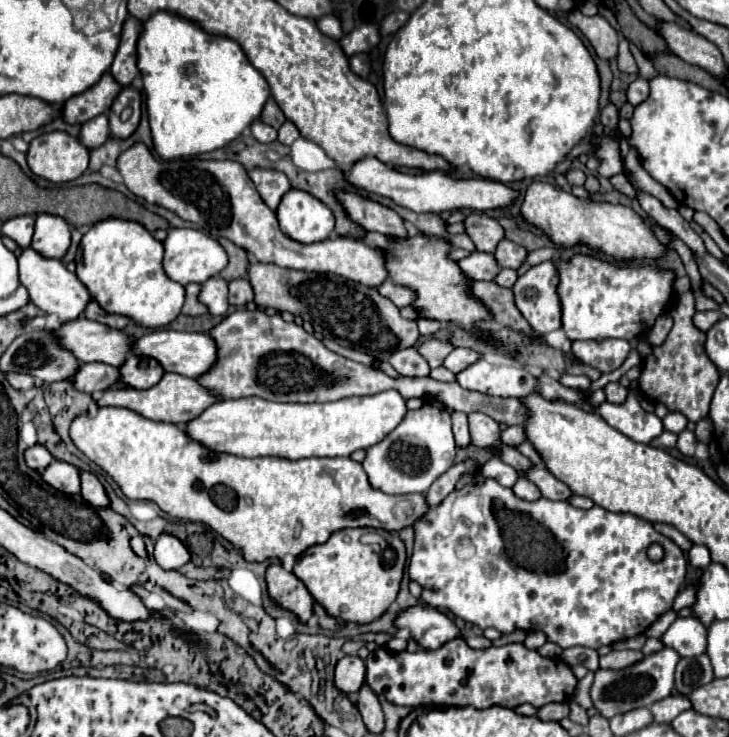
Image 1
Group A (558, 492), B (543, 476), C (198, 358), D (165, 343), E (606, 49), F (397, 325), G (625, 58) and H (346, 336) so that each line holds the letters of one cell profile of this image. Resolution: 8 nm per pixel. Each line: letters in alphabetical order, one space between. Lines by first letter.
A B
C D
E
F H
G

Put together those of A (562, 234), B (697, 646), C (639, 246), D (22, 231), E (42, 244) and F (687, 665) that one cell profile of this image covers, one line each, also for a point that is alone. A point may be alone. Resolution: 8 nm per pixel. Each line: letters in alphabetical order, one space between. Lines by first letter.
A C
B
D
E
F

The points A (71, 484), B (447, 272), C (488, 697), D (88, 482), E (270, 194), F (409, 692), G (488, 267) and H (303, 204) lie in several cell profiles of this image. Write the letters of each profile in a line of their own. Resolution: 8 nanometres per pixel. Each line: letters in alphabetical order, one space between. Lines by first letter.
A
B
C F
D
E
G
H

